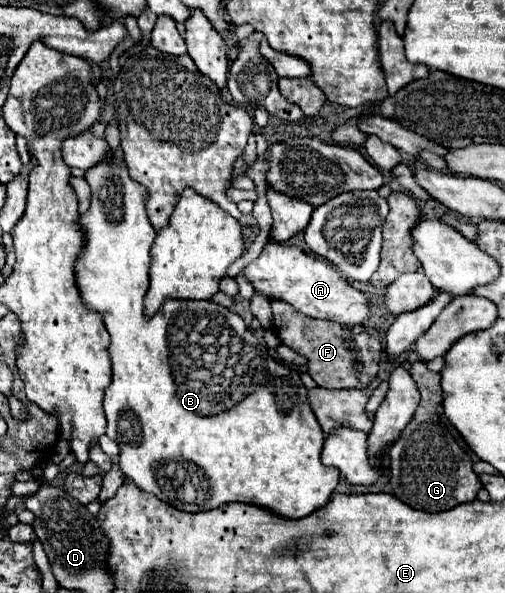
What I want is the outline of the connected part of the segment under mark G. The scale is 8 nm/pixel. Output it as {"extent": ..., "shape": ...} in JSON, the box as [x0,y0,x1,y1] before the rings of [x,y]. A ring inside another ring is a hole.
{"extent":[389,361,483,513],"shape":[[[423,361],[413,363],[409,373],[419,389],[421,403],[411,423],[389,451],[389,483],[393,487],[393,495],[405,505],[427,513],[449,511],[461,503],[475,501],[483,485],[473,473],[469,455],[447,433],[437,413],[441,407],[441,375],[429,371]]]}

